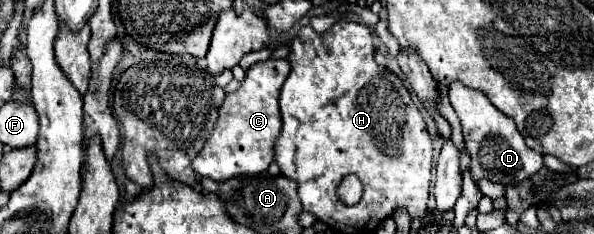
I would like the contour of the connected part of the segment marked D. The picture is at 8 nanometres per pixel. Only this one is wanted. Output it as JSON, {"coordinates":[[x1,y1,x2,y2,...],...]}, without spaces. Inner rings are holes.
{"coordinates":[[451,82,449,100,463,126,465,148,471,156,473,180,489,178,489,180,501,182,501,184,509,184,509,182,517,184,517,182,529,180,533,174,537,174,537,170,543,166,543,156,525,144,515,122,509,116,505,116,501,110,497,110,489,102,487,96,483,96,475,88,465,86,463,82]]}

